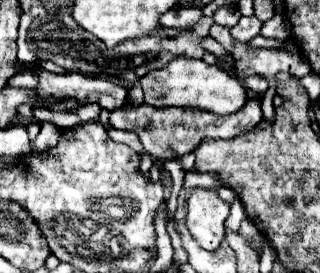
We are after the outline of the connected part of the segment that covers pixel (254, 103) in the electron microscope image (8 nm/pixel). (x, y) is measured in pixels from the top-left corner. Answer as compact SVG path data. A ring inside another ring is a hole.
M260 98L248 100L248 104L240 112L228 114L228 116L214 116L214 114L198 110L198 108L152 108L148 104L120 108L120 110L110 112L110 126L138 134L146 154L150 154L154 158L154 162L182 158L184 154L196 150L204 138L234 138L238 134L246 134L260 120L262 120Z

